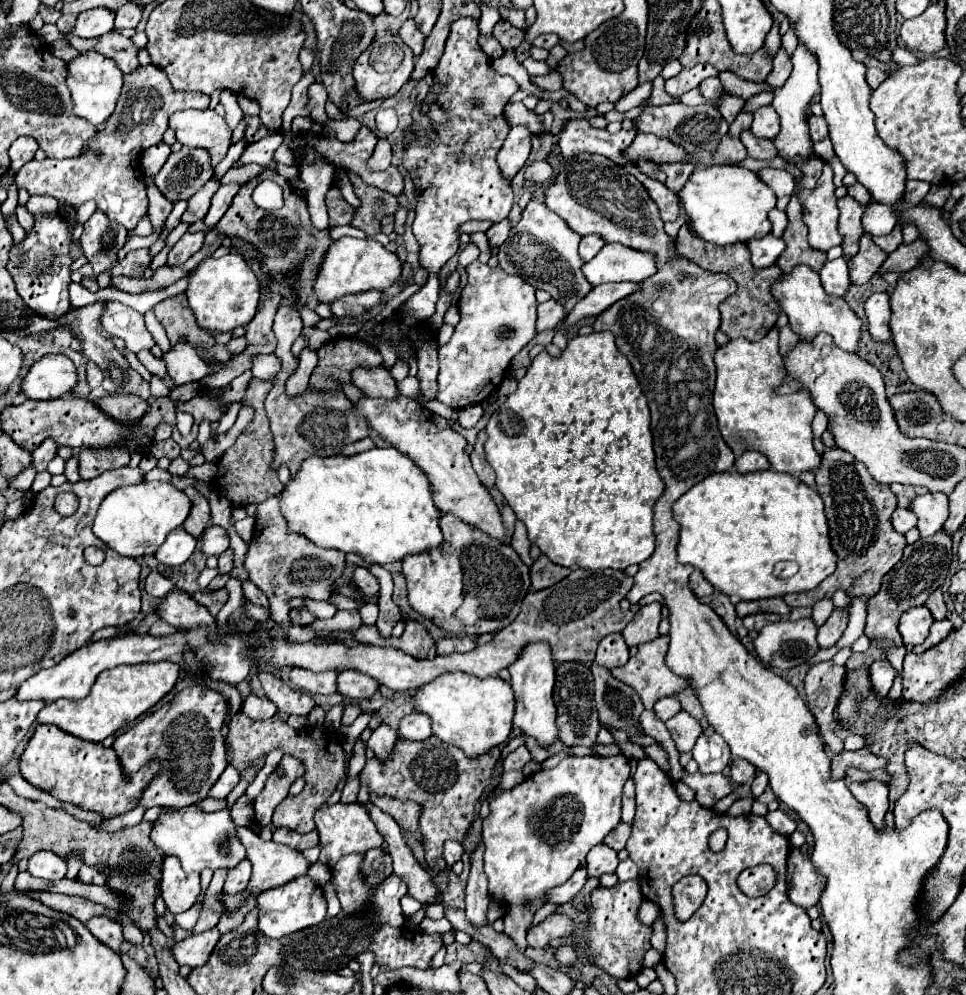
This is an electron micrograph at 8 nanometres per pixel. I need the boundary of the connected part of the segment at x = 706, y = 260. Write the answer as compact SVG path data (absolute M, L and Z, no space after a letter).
M682 225L680 227L680 233L678 233L678 241L676 241L676 249L678 249L678 255L680 257L686 257L688 261L696 263L698 267L702 267L704 271L710 271L710 273L726 273L730 275L738 289L734 295L730 295L728 299L724 299L720 303L720 315L722 315L722 323L720 323L720 329L730 337L730 339L736 339L736 337L744 337L748 341L760 341L776 323L778 319L778 311L780 311L780 305L774 301L772 293L770 293L770 285L782 275L780 267L778 265L772 265L772 267L764 267L764 269L754 269L754 265L750 263L750 253L748 253L748 247L744 243L736 243L736 245L712 245L712 243L706 243L706 241L700 241L700 237L696 237L688 225Z

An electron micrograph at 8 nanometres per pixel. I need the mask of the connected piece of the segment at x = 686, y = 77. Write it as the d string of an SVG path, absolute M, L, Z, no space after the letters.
M696 65L692 69L682 69L676 77L672 79L666 79L666 91L672 95L672 97L680 97L682 93L698 87L704 79L708 77L716 77L718 71L712 67L712 65Z

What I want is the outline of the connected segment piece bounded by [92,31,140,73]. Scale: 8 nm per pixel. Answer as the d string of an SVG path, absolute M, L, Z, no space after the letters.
M114 31L102 35L100 41L92 47L92 51L100 53L104 57L110 57L120 67L122 73L132 73L134 69L140 67L138 47L128 37L122 37Z

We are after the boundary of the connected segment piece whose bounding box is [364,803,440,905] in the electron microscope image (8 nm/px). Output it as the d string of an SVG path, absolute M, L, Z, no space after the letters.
M368 803L364 807L370 813L374 825L380 829L380 833L388 845L388 853L394 861L394 873L408 883L408 895L418 899L422 905L436 903L440 893L436 893L436 885L432 885L432 877L418 865L410 847L404 843L398 823L390 815L382 813L372 803Z

